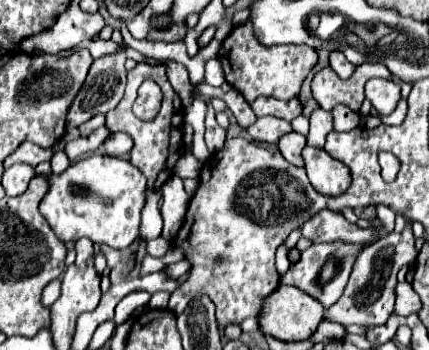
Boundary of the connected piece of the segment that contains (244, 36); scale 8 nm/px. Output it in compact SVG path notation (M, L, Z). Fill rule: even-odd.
M252 22L234 26L222 42L218 60L224 68L224 78L238 92L246 92L246 102L260 96L272 96L278 100L290 100L300 94L302 82L318 64L318 52L310 46L262 46L252 34Z

